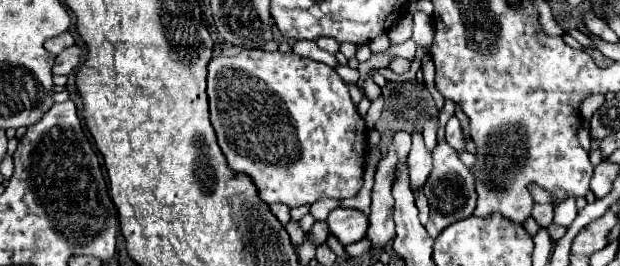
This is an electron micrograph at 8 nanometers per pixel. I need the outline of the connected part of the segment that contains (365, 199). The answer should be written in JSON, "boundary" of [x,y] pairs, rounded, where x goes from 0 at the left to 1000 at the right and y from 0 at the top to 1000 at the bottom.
{"boundary":[[[589,665],[589,703],[579,718],[579,733],[573,733],[569,748],[553,748],[553,756],[550,756],[550,778],[579,786],[582,801],[595,808],[595,771],[598,771],[598,703],[602,703],[602,673]]]}

